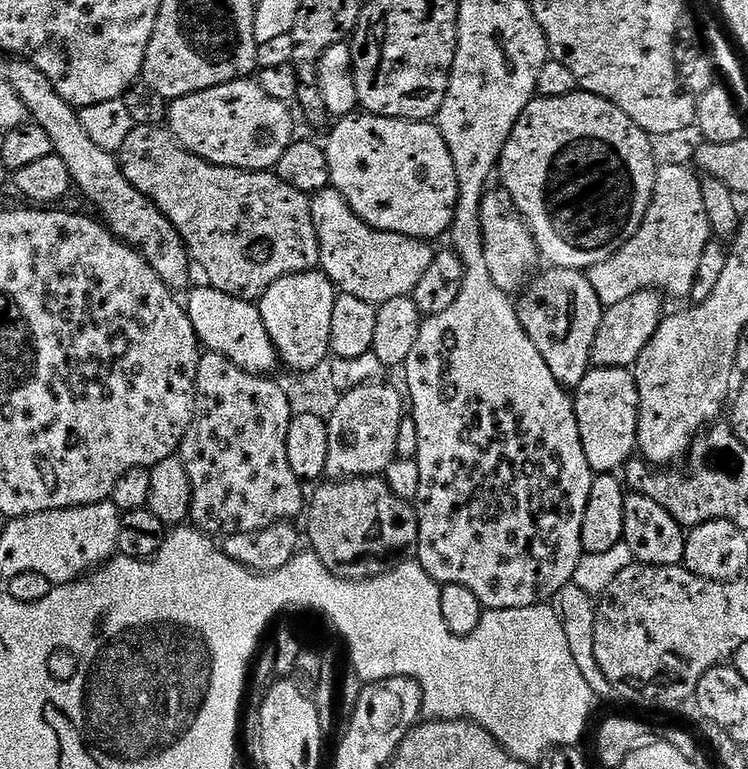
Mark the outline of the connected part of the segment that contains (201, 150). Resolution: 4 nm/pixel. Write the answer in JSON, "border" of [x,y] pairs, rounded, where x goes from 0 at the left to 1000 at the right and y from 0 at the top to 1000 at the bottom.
{"border":[[[328,101],[229,131],[223,137],[222,161],[241,191],[258,198],[277,213],[322,218],[330,224],[356,224],[368,220],[377,200],[382,200],[382,195],[393,185],[390,146],[385,140],[389,139],[381,131],[361,127],[361,122],[356,122],[356,117],[350,117],[350,112],[341,103]]]}

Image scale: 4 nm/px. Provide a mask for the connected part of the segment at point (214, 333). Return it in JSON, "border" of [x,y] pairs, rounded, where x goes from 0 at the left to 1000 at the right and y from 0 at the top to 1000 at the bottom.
{"border":[[[282,372],[271,373],[258,373],[250,381],[251,390],[249,389],[249,404],[262,430],[262,441],[277,456],[290,458],[324,481],[364,486],[364,482],[372,479],[372,459],[361,434],[356,434],[346,399],[322,385],[309,385]]]}

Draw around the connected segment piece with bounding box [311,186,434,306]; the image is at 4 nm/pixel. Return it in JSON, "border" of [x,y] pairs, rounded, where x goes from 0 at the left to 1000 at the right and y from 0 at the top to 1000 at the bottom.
{"border":[[[440,242],[416,256],[417,287],[428,321],[426,347],[456,381],[507,398],[521,388],[549,385],[559,362],[570,354],[580,332],[574,313],[525,302],[508,302],[480,286],[456,250]]]}

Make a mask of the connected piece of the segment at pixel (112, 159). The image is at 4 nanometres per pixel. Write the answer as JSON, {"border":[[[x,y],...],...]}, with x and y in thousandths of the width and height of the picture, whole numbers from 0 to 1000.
{"border":[[[16,75],[9,81],[12,83],[3,91],[3,99],[23,120],[41,160],[61,169],[72,202],[83,205],[83,211],[88,211],[88,221],[94,221],[98,241],[104,250],[107,244],[108,252],[134,274],[132,285],[138,287],[144,300],[171,321],[180,322],[226,375],[250,376],[254,334],[234,294],[218,281],[211,268],[206,268],[201,257],[195,257],[195,252],[190,252],[171,235],[160,218],[159,207],[119,178],[110,166],[106,144],[94,139],[76,122],[72,112],[67,112],[67,101],[61,101],[56,91],[25,75]]]}

